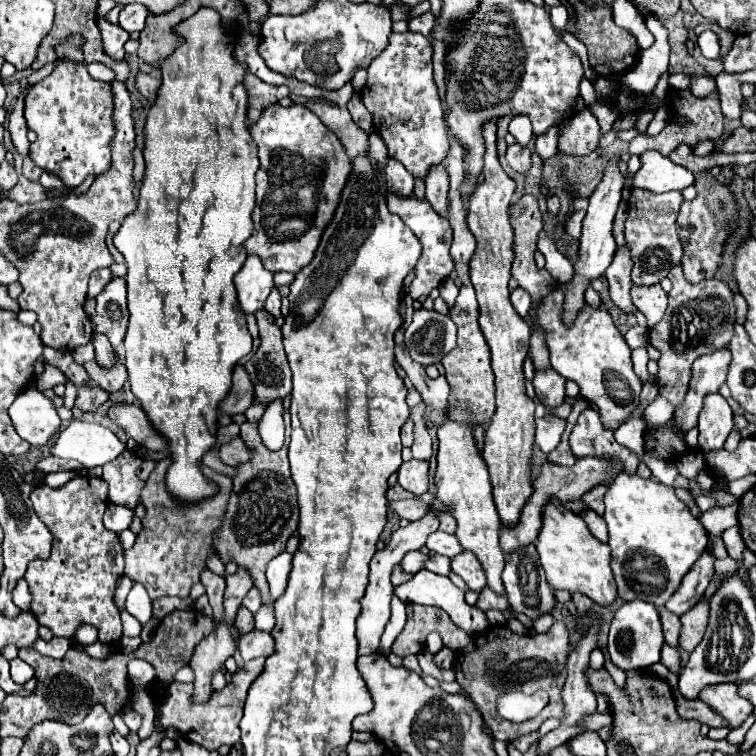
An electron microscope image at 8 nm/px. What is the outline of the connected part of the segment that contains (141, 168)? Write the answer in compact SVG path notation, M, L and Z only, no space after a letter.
M135 147L133 150L134 157L134 169L133 169L133 178L135 183L142 181L145 171L145 161L142 155L142 149Z

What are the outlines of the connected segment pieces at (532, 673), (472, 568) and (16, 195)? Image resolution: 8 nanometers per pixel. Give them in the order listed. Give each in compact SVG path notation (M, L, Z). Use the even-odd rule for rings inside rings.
M554 621L552 627L544 635L536 635L532 639L530 637L526 639L526 637L510 631L506 625L498 625L498 627L492 627L478 637L474 637L470 641L470 647L466 647L464 651L468 651L464 655L464 663L454 667L456 669L456 681L460 685L464 685L464 691L470 695L470 699L476 703L476 707L484 713L484 721L494 731L496 739L510 743L514 739L514 735L518 735L518 733L524 735L524 733L538 729L548 717L562 719L564 707L562 707L560 691L562 691L564 681L566 681L566 655L568 655L564 621ZM496 651L504 651L506 659L490 675L486 675L484 673L486 661ZM510 689L518 689L518 691L524 691L524 693L534 693L534 691L544 689L546 693L550 693L550 703L538 717L534 717L526 723L520 723L520 725L510 723L504 717L500 717L498 711L496 711L496 697L504 691L510 691Z
M470 551L456 555L452 559L452 569L454 569L454 573L458 573L464 579L464 583L468 585L470 591L480 593L486 587L486 575L482 571L482 565L478 563L476 555L472 555Z
M20 175L20 181L14 189L10 189L8 193L4 193L4 197L14 199L18 203L36 203L46 199L46 189L40 183L28 181L24 175Z

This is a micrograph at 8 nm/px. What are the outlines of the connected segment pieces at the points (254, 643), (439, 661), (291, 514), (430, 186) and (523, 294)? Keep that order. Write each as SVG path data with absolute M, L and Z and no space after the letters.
M250 631L240 637L238 649L240 649L240 655L244 661L256 659L256 657L268 657L274 651L274 639L270 633Z
M444 647L442 651L438 651L434 655L434 663L440 667L440 669L452 669L454 667L454 661L456 661L456 653L450 651L448 647Z
M244 421L242 439L248 447L254 449L254 455L248 463L238 465L238 475L232 479L232 495L228 501L228 511L214 537L214 547L218 557L228 563L236 561L246 567L252 575L254 585L262 593L262 601L268 601L268 583L266 583L266 565L270 559L280 555L286 549L286 541L298 529L298 503L296 503L296 485L290 477L288 469L288 447L284 445L280 451L270 451L258 433L258 421Z
M444 165L430 169L430 175L426 175L426 199L440 215L448 217L448 173Z
M518 287L510 293L510 299L512 299L512 305L516 309L516 313L522 317L522 319L528 319L528 311L530 311L530 295L522 288Z

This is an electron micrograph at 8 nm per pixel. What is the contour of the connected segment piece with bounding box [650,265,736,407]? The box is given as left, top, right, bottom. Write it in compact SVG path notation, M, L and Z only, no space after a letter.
M676 265L670 269L668 279L672 281L672 289L668 293L670 305L666 309L664 319L650 331L650 345L660 349L662 357L658 361L658 395L666 397L674 407L678 407L688 391L690 383L690 369L692 363L710 351L728 347L732 335L734 335L734 323L736 323L736 305L734 305L734 293L730 287L720 279L704 279L702 283L694 285L684 279L682 265Z

